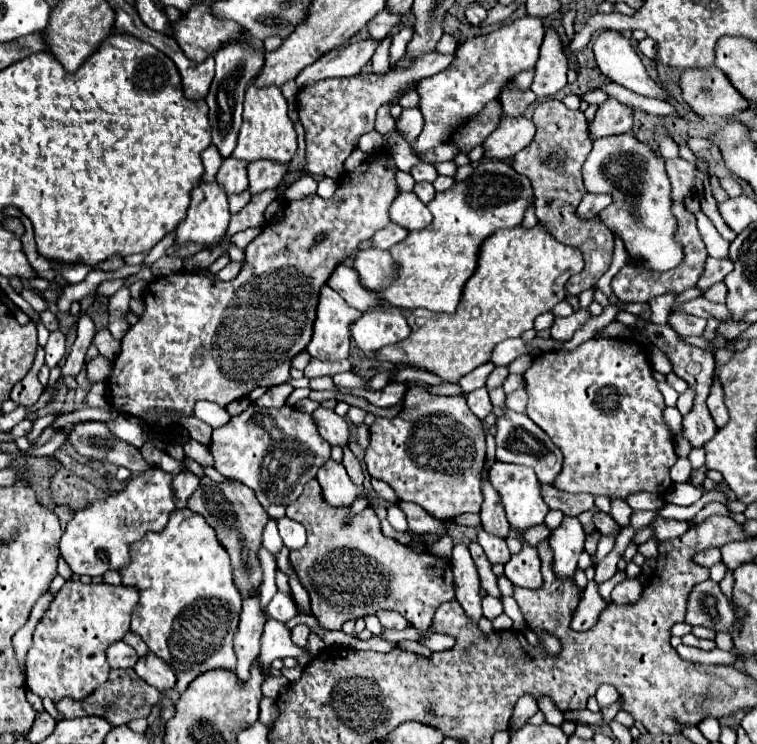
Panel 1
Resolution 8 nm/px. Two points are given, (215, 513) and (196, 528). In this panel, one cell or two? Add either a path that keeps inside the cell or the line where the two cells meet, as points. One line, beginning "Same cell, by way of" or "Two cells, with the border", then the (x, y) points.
Two cells, with the border (187, 507), (193, 513), (204, 517), (204, 520), (215, 530), (218, 542), (228, 553), (233, 581), (238, 592), (241, 594)

